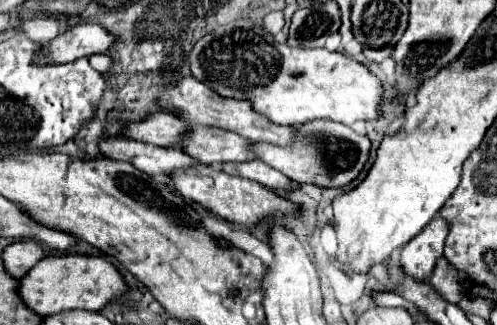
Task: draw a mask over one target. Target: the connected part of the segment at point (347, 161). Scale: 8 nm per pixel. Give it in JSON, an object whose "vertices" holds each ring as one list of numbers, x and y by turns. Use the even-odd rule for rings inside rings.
{"vertices":[[318,120,306,122,306,126,298,128,298,146,294,146,294,150,282,150,266,142,256,142,254,150,258,150,260,160,286,174,292,182,318,184,324,188,342,188,348,186,364,168,370,154,370,140,368,136,356,134,344,124]]}

